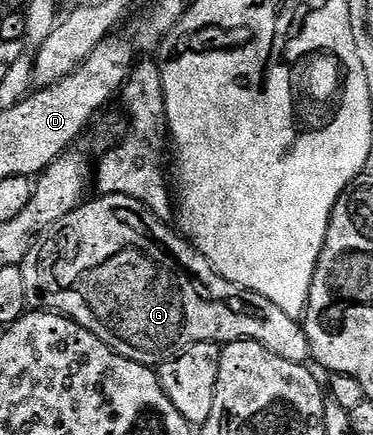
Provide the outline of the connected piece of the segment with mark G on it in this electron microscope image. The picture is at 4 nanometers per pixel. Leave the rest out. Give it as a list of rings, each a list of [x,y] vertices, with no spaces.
[[[115,193],[98,195],[95,198],[95,201],[88,202],[89,200],[87,200],[68,215],[64,215],[64,219],[52,223],[52,227],[48,227],[35,239],[34,244],[31,245],[28,251],[28,255],[24,255],[20,268],[24,275],[26,304],[31,310],[61,313],[63,317],[70,317],[80,327],[92,331],[92,335],[100,338],[108,348],[115,349],[120,355],[124,355],[133,361],[139,361],[147,367],[154,367],[159,363],[165,362],[167,358],[185,349],[187,345],[195,345],[205,341],[215,343],[255,341],[268,351],[272,351],[272,355],[280,355],[280,359],[288,359],[297,365],[306,365],[311,360],[310,349],[306,346],[306,332],[303,326],[295,318],[284,315],[284,311],[280,311],[280,307],[276,307],[276,303],[272,303],[252,291],[241,289],[239,285],[234,285],[228,279],[224,279],[211,267],[208,259],[204,259],[204,255],[198,252],[193,245],[189,243],[178,245],[179,238],[177,236],[175,236],[176,238],[168,238],[166,246],[162,246],[158,242],[157,235],[154,234],[153,227],[142,218],[144,210],[142,204],[136,199],[132,199],[128,195],[116,195]]]

